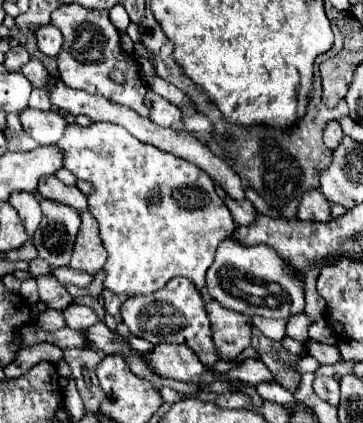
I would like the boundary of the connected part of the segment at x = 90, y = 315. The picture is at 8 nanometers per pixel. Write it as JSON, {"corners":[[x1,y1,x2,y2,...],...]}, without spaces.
{"corners":[[77,303,69,305,63,311,63,317,65,317,67,327,71,327,71,329,87,329,99,321,99,315,95,309,85,307,85,305,77,305]]}

